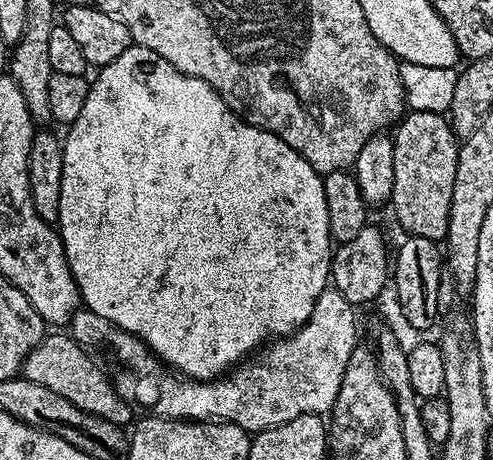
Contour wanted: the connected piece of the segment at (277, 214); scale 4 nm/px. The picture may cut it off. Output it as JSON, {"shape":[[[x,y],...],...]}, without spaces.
{"shape":[[[138,46],[129,47],[125,50],[125,54],[113,58],[113,62],[102,65],[102,67],[98,69],[98,72],[99,77],[97,77],[96,80],[92,79],[90,81],[91,89],[85,98],[85,106],[82,108],[81,114],[77,114],[77,118],[66,129],[67,136],[65,135],[65,139],[63,140],[61,206],[59,207],[57,231],[60,238],[63,239],[65,258],[69,262],[69,270],[73,274],[75,285],[79,288],[79,299],[87,310],[92,311],[95,314],[101,314],[101,318],[109,318],[109,322],[113,322],[121,330],[125,330],[129,334],[141,338],[147,343],[147,347],[159,357],[164,365],[172,364],[172,366],[179,371],[176,373],[182,374],[186,379],[217,380],[220,376],[230,372],[231,369],[236,367],[240,362],[246,361],[252,353],[262,349],[268,342],[274,342],[284,336],[290,336],[292,332],[296,332],[306,316],[311,313],[311,308],[317,306],[317,298],[321,298],[323,291],[328,288],[331,279],[333,241],[331,239],[331,231],[329,230],[329,210],[325,206],[323,176],[317,170],[313,170],[313,166],[309,166],[309,162],[305,162],[305,158],[301,154],[297,154],[297,150],[293,150],[293,146],[289,146],[281,138],[277,138],[273,134],[269,134],[257,126],[248,124],[246,120],[241,119],[240,116],[235,113],[221,97],[219,97],[217,90],[210,88],[210,86],[201,78],[190,76],[181,70],[177,70],[177,66],[165,62],[165,58],[161,58],[161,54],[157,54],[153,50],[140,48]]]}

